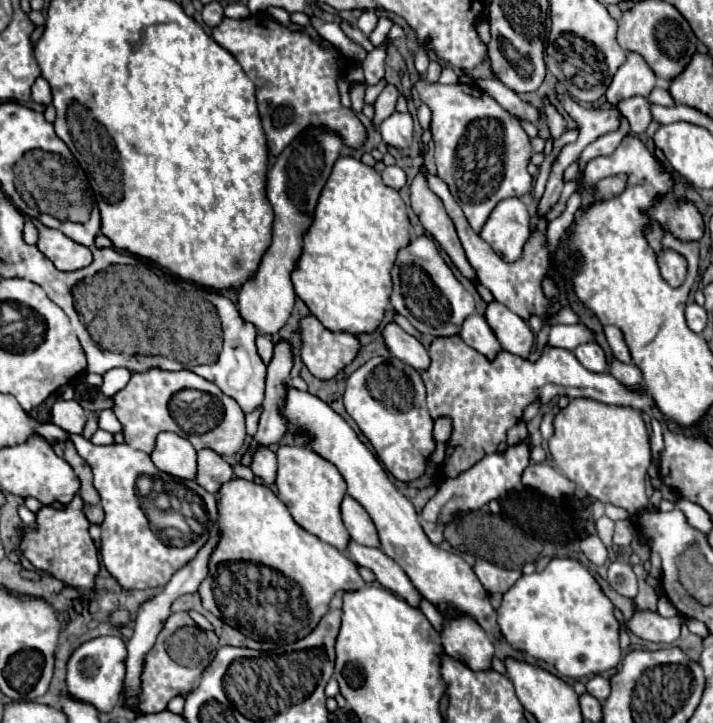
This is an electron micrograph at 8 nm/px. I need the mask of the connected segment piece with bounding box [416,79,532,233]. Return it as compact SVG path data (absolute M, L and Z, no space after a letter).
M420 79L416 89L432 111L430 129L436 145L438 177L446 181L452 197L462 203L460 207L470 227L480 233L488 215L502 199L522 197L532 189L532 177L526 171L532 155L528 135L504 107L476 85L428 85Z

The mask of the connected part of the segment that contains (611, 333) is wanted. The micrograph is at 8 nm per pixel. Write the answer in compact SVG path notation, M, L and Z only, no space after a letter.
M608 325L608 327L604 327L604 335L608 339L608 345L610 345L614 357L622 359L622 363L630 363L632 357L630 357L630 351L628 351L628 345L624 341L622 331L618 327L614 327L614 325Z

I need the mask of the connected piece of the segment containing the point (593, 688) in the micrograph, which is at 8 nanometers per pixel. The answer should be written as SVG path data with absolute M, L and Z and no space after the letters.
M594 675L594 677L590 677L590 679L586 681L586 691L588 691L590 695L594 695L596 699L604 701L604 699L610 695L610 683L608 683L608 679L604 679L604 677L600 677L600 675Z

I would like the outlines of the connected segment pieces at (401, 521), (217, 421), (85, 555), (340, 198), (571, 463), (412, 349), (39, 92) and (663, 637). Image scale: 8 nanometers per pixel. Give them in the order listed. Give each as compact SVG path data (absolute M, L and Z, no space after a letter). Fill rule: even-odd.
M286 385L286 397L284 405L280 407L280 415L288 421L288 431L294 437L304 435L308 439L306 445L312 451L336 465L348 485L348 495L354 497L372 517L378 529L380 549L404 569L404 573L410 577L422 597L426 597L436 607L438 599L450 599L454 607L462 607L466 615L474 615L474 619L478 619L484 631L500 631L496 623L496 611L488 599L488 591L482 587L472 567L462 557L448 553L426 539L418 521L418 513L410 499L406 499L396 489L378 457L358 439L352 427L328 403L308 391L298 391L292 385Z
M146 371L142 375L132 375L128 385L118 391L114 397L112 411L122 423L124 439L130 447L150 453L154 449L154 437L160 431L172 431L188 439L196 449L212 449L224 457L234 455L246 437L244 429L244 411L238 403L224 395L212 381L198 377L196 373L184 371ZM188 391L194 391L194 399L186 405L180 405L178 399L186 397Z
M74 497L74 501L68 503L66 509L62 511L52 509L52 507L42 507L36 513L38 527L36 531L26 529L20 543L20 551L24 557L32 561L34 567L52 573L54 577L62 579L66 585L90 589L94 585L94 577L100 569L100 563L98 563L96 545L92 537L88 535L90 521L84 517L82 507L84 507L84 501L80 497Z
M340 157L320 193L314 209L314 219L304 233L302 255L292 271L292 285L296 295L308 305L310 313L330 331L346 331L352 335L374 331L388 305L390 297L390 267L398 247L410 241L410 221L406 205L396 189L382 183L380 173L354 157Z
M572 399L566 409L554 417L554 435L548 441L550 453L554 453L554 463L558 469L580 489L586 491L591 500L612 503L624 508L628 513L639 513L648 505L646 494L646 471L650 467L650 441L646 431L646 421L640 411L630 407L604 405L592 399Z
M386 323L382 327L382 339L386 349L398 357L400 361L412 365L414 369L422 371L428 367L430 357L426 353L426 347L412 335L408 335L402 327L398 327L396 323Z
M38 77L38 79L36 79L36 83L32 85L32 99L34 99L36 103L42 103L42 105L46 105L46 107L52 103L50 85L46 83L46 79L42 79L42 77Z
M636 611L636 615L628 621L628 627L632 633L636 633L642 639L648 639L654 643L672 643L680 637L682 623L684 623L682 615L664 619L658 613Z

